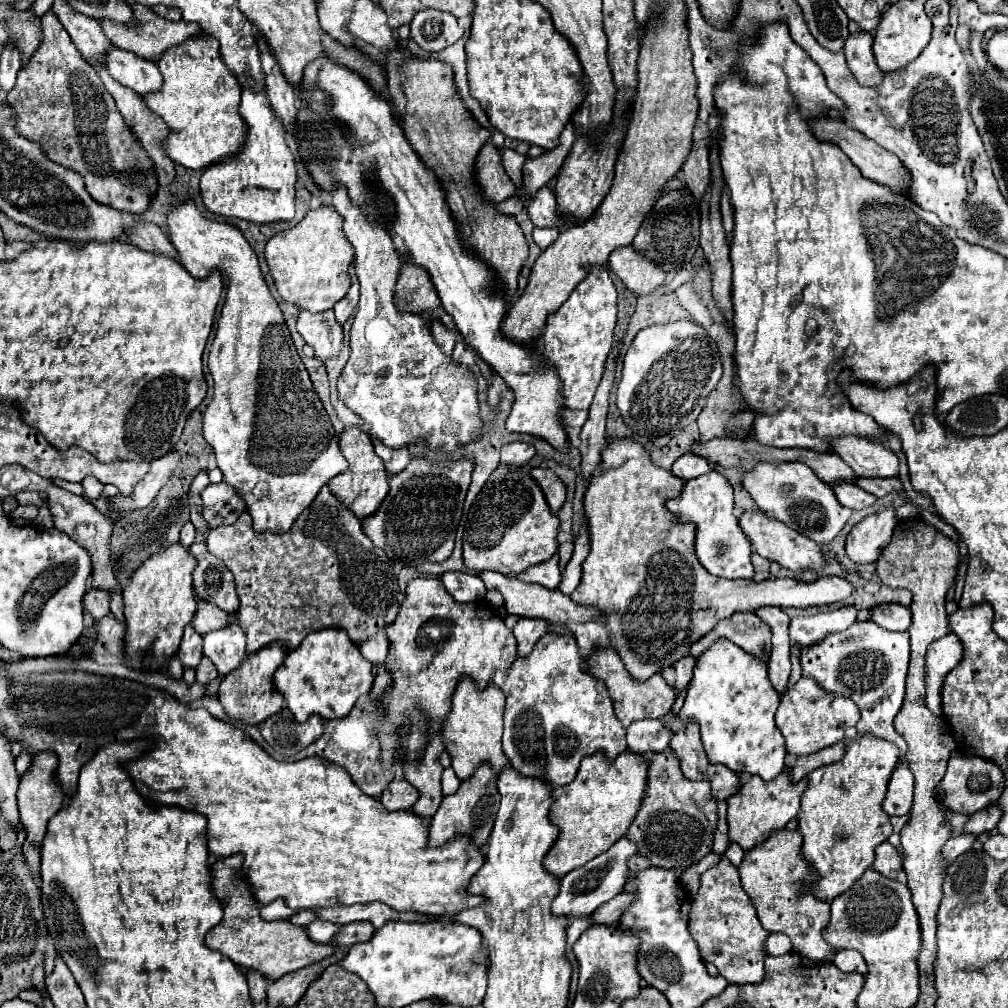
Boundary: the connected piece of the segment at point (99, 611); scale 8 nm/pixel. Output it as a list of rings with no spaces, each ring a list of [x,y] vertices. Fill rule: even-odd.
[[[90,588],[84,596],[84,610],[94,618],[100,620],[110,614],[110,590],[100,590],[100,588]]]

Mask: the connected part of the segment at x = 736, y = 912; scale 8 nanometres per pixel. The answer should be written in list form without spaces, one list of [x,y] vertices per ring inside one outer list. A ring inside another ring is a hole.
[[[720,858],[720,862],[706,870],[700,876],[700,888],[690,900],[690,934],[698,942],[700,956],[704,962],[712,962],[718,968],[718,974],[728,980],[728,984],[744,986],[758,984],[766,976],[764,960],[766,950],[764,942],[768,932],[762,928],[756,910],[740,884],[740,876],[736,866],[728,858]]]

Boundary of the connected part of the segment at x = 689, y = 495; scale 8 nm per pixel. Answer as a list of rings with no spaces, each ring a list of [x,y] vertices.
[[[716,470],[702,474],[684,484],[678,498],[668,502],[668,508],[680,522],[696,522],[696,554],[700,564],[714,576],[724,578],[752,578],[754,568],[750,564],[750,542],[738,520],[732,514],[732,484]]]

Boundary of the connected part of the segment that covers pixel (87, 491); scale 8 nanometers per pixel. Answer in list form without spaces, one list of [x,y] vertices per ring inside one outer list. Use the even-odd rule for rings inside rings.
[[[86,476],[82,480],[82,486],[84,486],[84,498],[86,500],[94,500],[102,494],[102,482],[98,482],[94,476]]]

